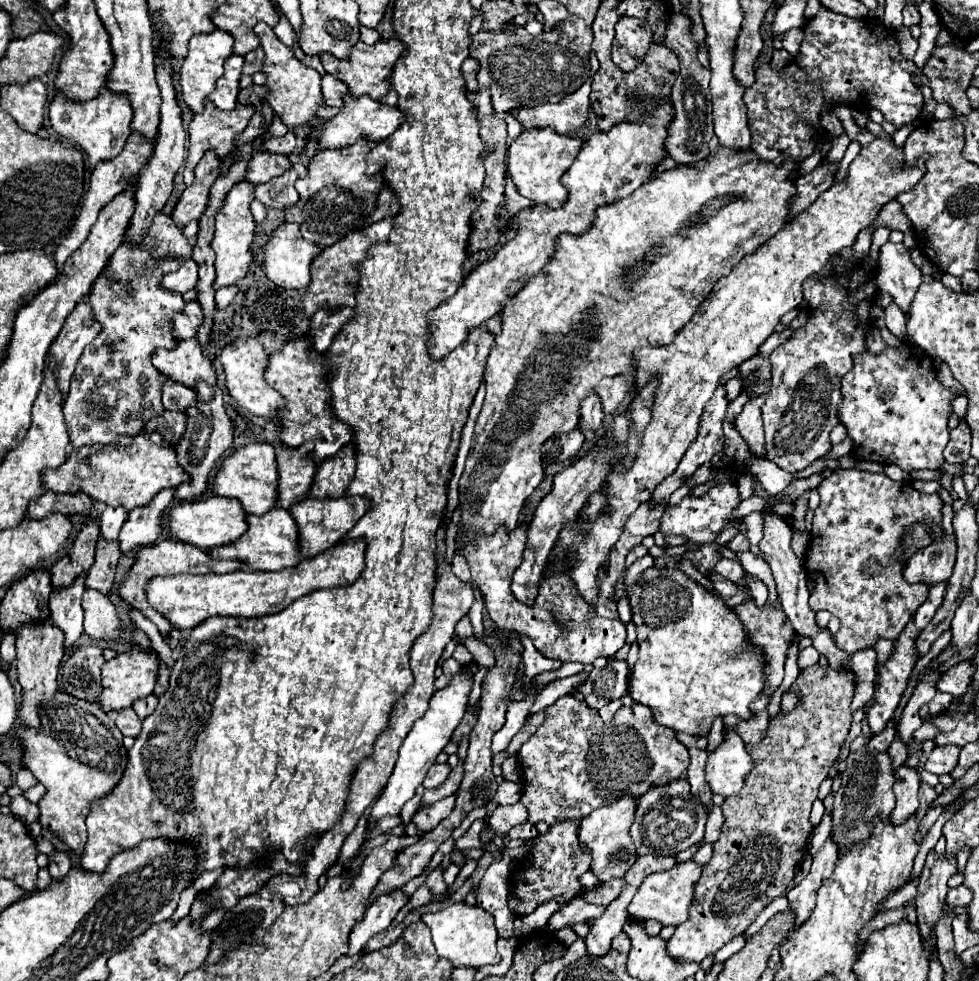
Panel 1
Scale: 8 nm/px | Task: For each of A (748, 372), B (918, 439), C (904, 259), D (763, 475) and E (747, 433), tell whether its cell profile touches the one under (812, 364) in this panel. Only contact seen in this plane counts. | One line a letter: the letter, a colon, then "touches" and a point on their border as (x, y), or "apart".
A: touches (771, 373)
B: touches (840, 385)
C: touches (876, 277)
D: touches (779, 465)
E: touches (762, 423)

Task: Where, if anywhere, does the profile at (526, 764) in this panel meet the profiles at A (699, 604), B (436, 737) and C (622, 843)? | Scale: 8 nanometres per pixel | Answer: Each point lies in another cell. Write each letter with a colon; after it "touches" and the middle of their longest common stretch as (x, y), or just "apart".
A: touches (653, 718)
B: apart
C: touches (609, 803)

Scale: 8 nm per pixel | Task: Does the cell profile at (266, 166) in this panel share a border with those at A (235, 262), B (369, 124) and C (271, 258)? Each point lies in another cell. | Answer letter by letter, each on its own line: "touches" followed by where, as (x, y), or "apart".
A: touches (250, 182)
B: apart
C: apart

